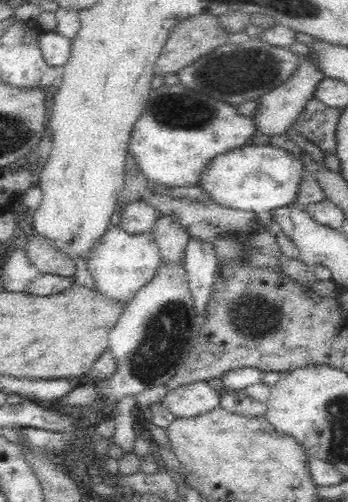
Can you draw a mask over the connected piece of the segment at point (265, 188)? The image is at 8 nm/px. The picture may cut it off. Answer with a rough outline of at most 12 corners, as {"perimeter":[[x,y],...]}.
{"perimeter":[[243,145],[215,156],[197,186],[260,214],[294,204],[295,152]]}

